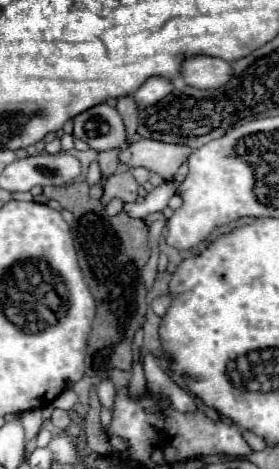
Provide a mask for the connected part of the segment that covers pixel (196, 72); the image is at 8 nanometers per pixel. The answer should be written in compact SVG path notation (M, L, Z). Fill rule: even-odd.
M188 56L182 60L180 74L188 86L206 90L206 88L218 88L226 78L230 78L230 62L212 58L212 56Z

